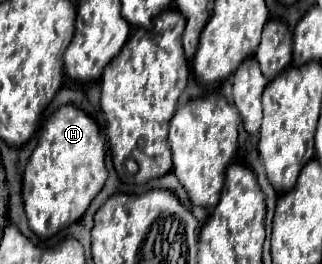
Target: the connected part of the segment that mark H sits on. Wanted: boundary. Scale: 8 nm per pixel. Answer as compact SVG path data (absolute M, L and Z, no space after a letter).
M72 104L58 108L44 122L38 146L24 170L22 198L30 230L46 240L62 228L78 222L92 198L102 190L106 178L106 136L98 124L84 110Z

